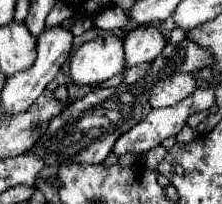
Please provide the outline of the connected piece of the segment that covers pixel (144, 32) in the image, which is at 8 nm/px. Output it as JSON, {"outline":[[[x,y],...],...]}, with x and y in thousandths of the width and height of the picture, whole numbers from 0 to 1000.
{"outline":[[[644,123],[572,162],[554,201],[563,319],[608,328],[689,299],[743,230],[743,181],[689,123]]]}

